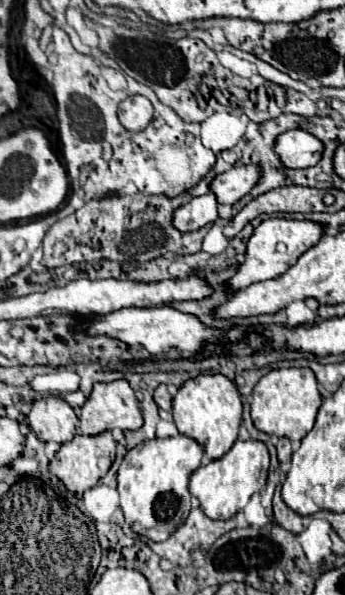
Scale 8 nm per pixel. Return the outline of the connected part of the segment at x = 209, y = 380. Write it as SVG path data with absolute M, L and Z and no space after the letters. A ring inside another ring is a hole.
M201 374L197 378L189 378L173 396L173 420L177 430L197 440L211 460L221 458L237 440L241 410L243 404L237 388L223 374Z

